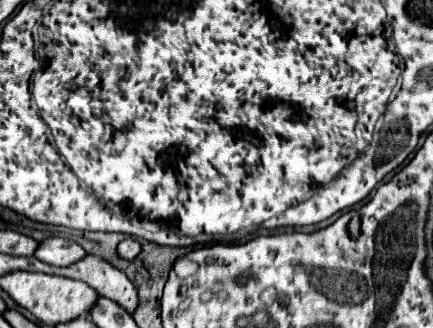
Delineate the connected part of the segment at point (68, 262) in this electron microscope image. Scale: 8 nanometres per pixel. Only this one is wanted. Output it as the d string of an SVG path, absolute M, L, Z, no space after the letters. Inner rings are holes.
M48 238L38 246L34 256L52 266L72 266L74 262L82 260L86 256L86 252L82 246L78 246L72 240Z

